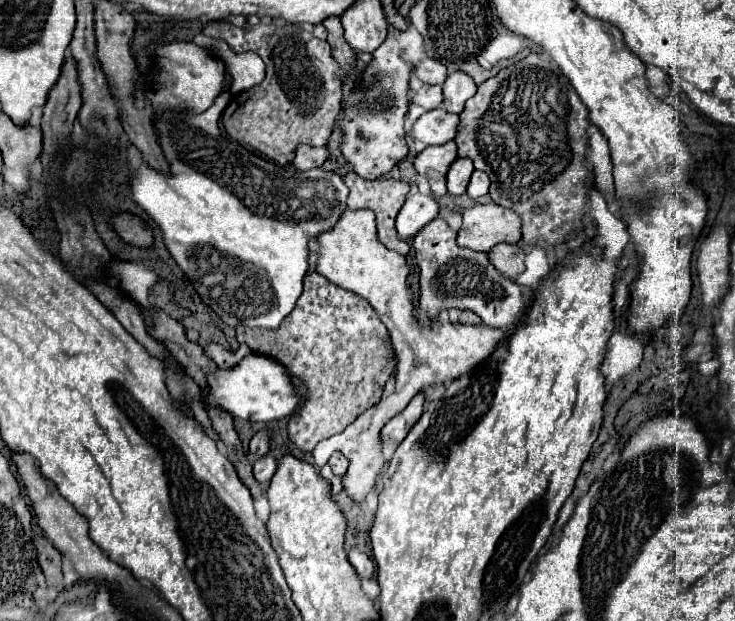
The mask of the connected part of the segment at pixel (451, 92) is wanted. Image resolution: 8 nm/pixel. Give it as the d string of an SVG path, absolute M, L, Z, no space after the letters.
M452 72L444 82L444 108L452 114L464 110L464 102L476 94L476 84L466 72Z

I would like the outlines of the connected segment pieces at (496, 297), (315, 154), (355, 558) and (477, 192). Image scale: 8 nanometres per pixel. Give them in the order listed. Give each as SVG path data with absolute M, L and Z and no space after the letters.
M436 218L414 238L416 260L420 266L420 320L428 322L438 316L444 308L460 308L476 312L486 326L512 328L520 322L526 308L532 302L534 292L504 278L488 260L488 254L460 248L456 244L456 232L442 220Z
M298 146L296 150L296 158L294 158L294 166L298 170L310 170L310 168L316 168L316 166L322 166L326 160L330 158L328 154L328 148L322 146L322 148L312 148L312 146Z
M350 550L348 552L350 564L354 566L354 570L362 576L362 578L372 578L374 576L374 562L368 558L366 552L360 550Z
M474 170L474 174L472 174L472 178L470 178L470 184L468 184L466 194L468 194L470 198L480 198L480 196L488 194L488 186L490 186L488 176L486 176L484 172L480 172L480 170Z

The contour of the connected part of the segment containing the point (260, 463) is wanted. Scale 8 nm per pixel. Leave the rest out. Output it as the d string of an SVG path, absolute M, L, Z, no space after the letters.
M266 454L254 462L254 478L258 482L270 480L274 476L274 472L276 472L276 458L272 454Z

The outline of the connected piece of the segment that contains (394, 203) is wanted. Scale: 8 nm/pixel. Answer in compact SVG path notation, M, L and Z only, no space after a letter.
M346 174L344 176L344 182L346 186L350 188L350 196L348 196L348 204L356 204L356 208L370 208L374 214L376 214L376 222L378 222L378 238L380 242L390 248L390 250L396 250L400 254L408 254L410 252L410 246L406 240L402 240L398 234L396 234L396 228L394 228L394 220L410 192L410 184L408 182L402 182L402 180L364 180L360 178L358 174Z

